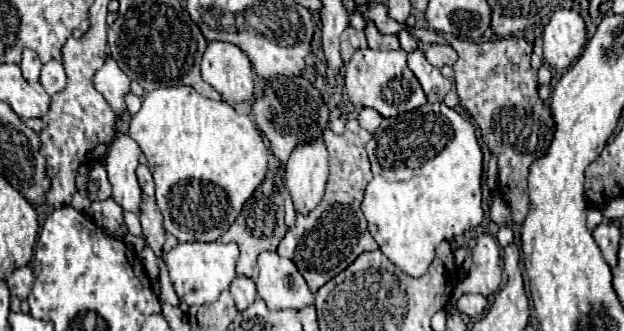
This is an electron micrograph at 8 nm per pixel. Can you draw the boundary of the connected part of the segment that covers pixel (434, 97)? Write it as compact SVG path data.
M416 48L414 52L408 54L408 68L414 72L414 76L418 78L418 82L422 84L422 88L424 88L426 98L428 98L430 104L442 102L444 96L450 92L452 80L444 78L444 76L440 74L440 70L434 68L434 66L426 60L426 56L424 56L424 52L422 52L420 48Z

